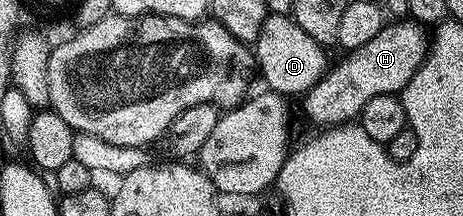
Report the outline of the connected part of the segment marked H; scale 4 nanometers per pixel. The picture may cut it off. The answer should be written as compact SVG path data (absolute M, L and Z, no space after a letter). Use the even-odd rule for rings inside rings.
M402 18L396 24L384 23L381 34L377 34L365 46L350 49L339 61L332 63L321 79L302 97L303 112L315 124L320 124L320 129L334 128L336 125L352 123L365 110L365 102L377 98L377 94L390 96L402 93L404 86L417 74L424 57L427 56L429 47L429 32L422 24L416 24L410 18Z

